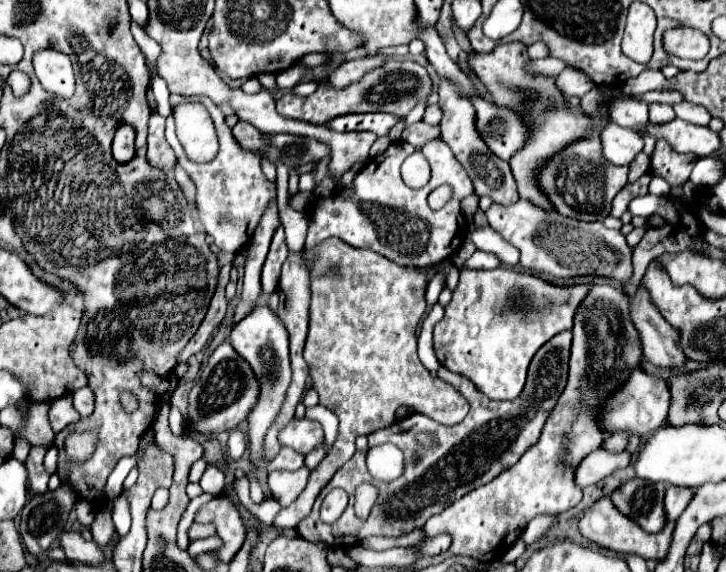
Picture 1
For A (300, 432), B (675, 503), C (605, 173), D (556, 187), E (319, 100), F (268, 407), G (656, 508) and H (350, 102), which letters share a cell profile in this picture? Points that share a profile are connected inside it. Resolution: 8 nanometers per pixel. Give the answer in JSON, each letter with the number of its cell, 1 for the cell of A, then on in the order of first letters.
{"A":1,"B":2,"C":3,"D":3,"E":4,"F":5,"G":6,"H":4}

